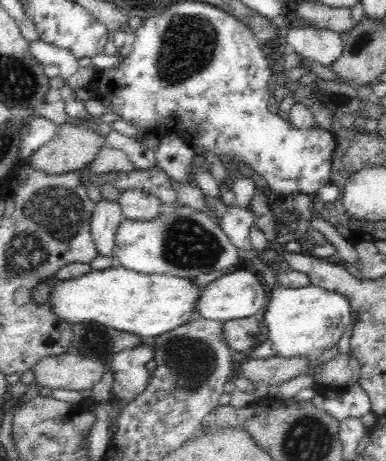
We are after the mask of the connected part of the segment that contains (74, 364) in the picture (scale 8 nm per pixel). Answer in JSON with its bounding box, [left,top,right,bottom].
[30,352,107,391]

